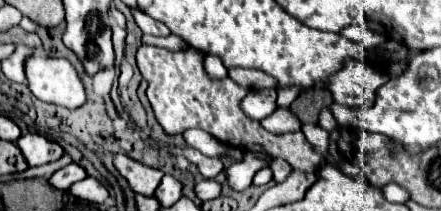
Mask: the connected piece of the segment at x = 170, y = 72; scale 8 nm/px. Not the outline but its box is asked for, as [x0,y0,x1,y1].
[136,46,322,172]

